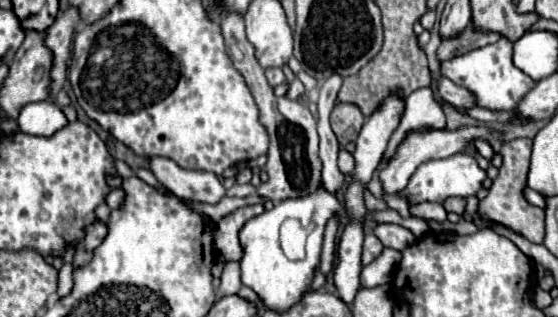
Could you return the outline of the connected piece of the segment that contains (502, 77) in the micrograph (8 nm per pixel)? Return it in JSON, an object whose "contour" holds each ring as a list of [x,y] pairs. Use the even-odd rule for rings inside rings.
{"contour":[[[499,38],[495,44],[487,44],[479,50],[469,52],[467,56],[453,58],[451,62],[441,64],[443,76],[449,76],[457,86],[463,86],[471,90],[477,98],[477,106],[489,108],[489,110],[513,110],[517,102],[535,86],[529,76],[525,76],[519,68],[513,66],[513,48],[511,42],[505,38]]]}

